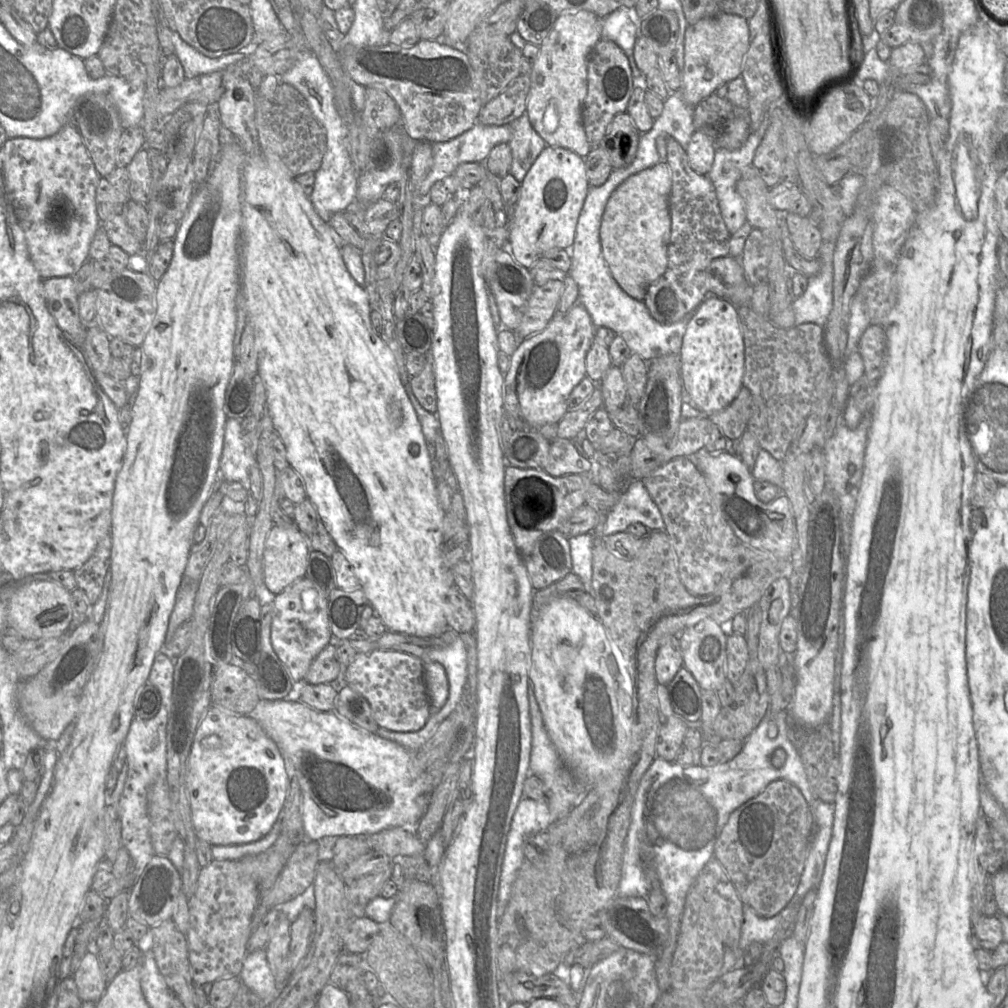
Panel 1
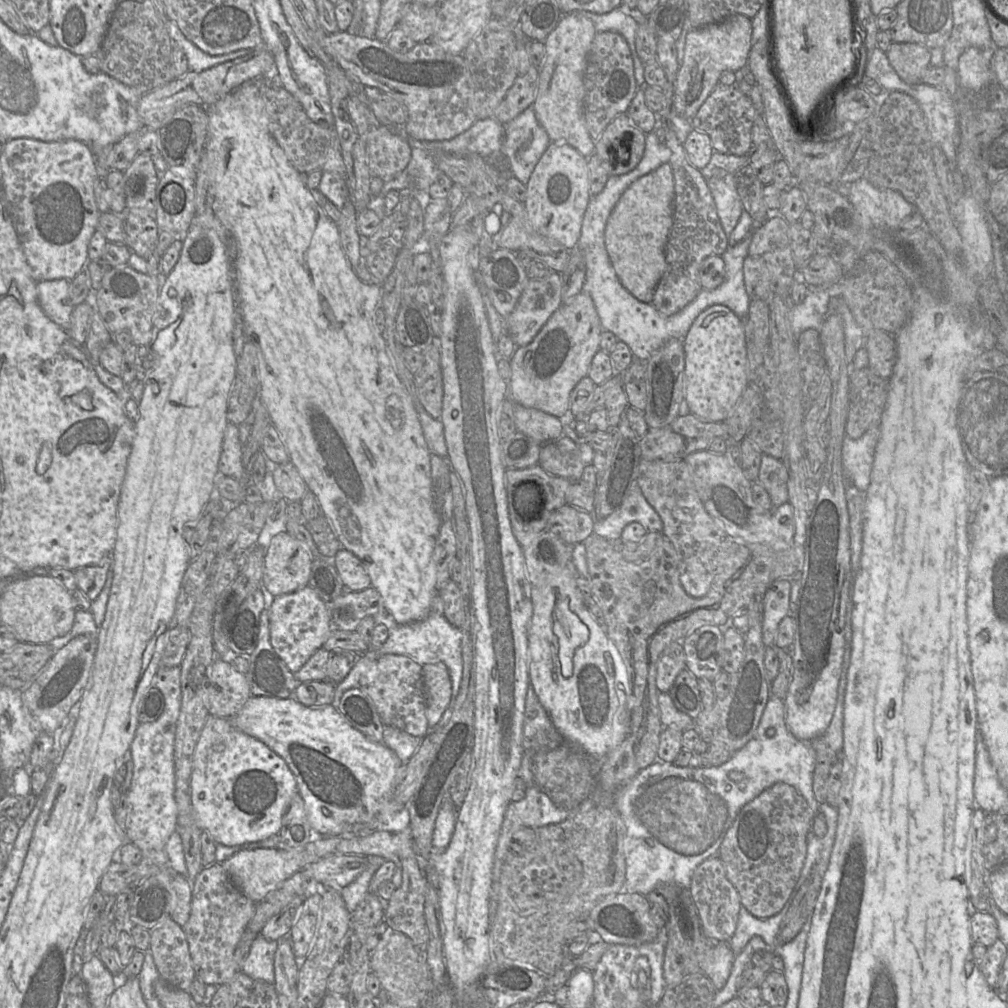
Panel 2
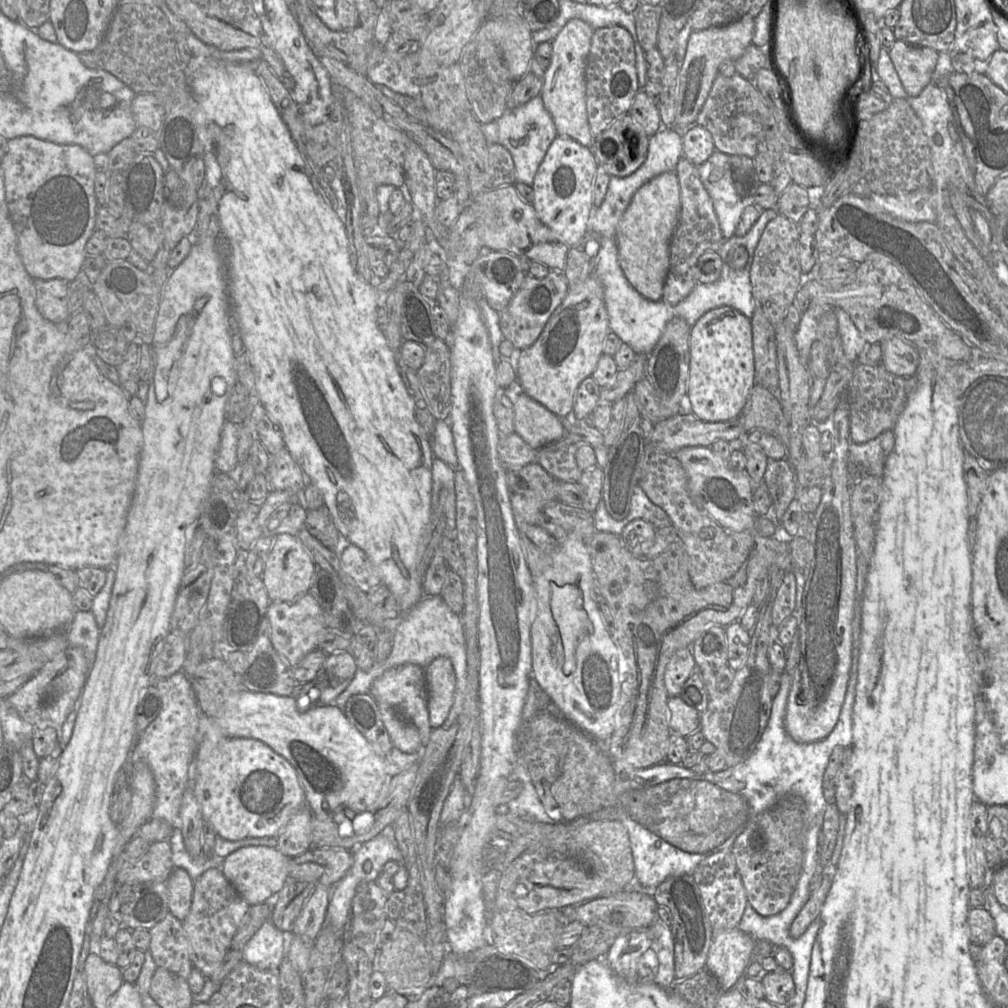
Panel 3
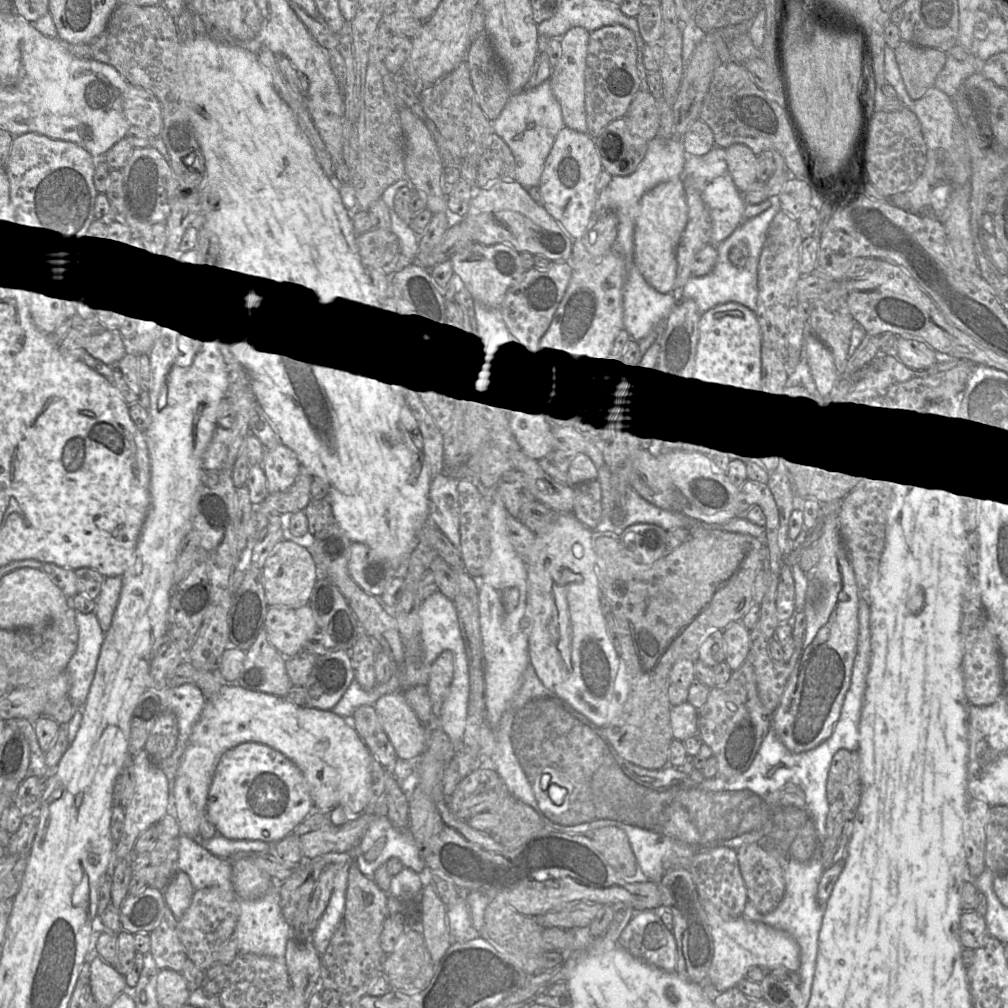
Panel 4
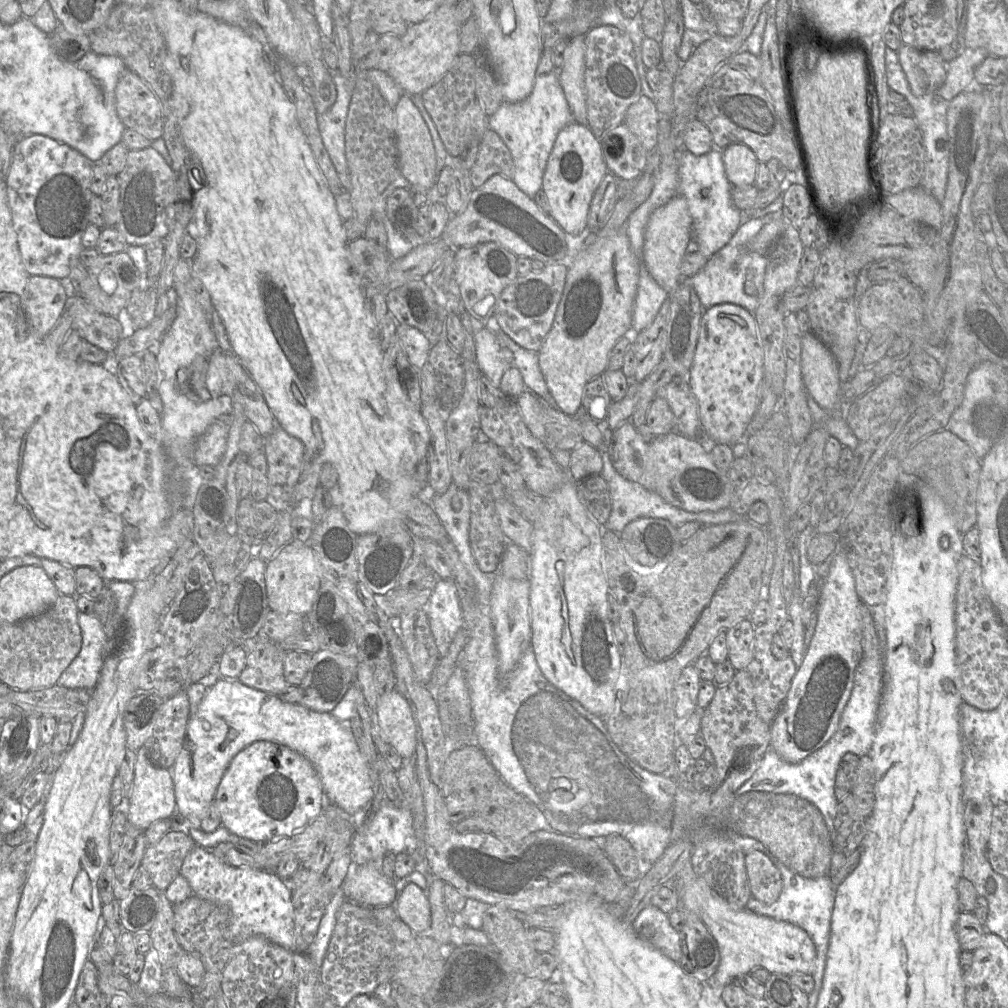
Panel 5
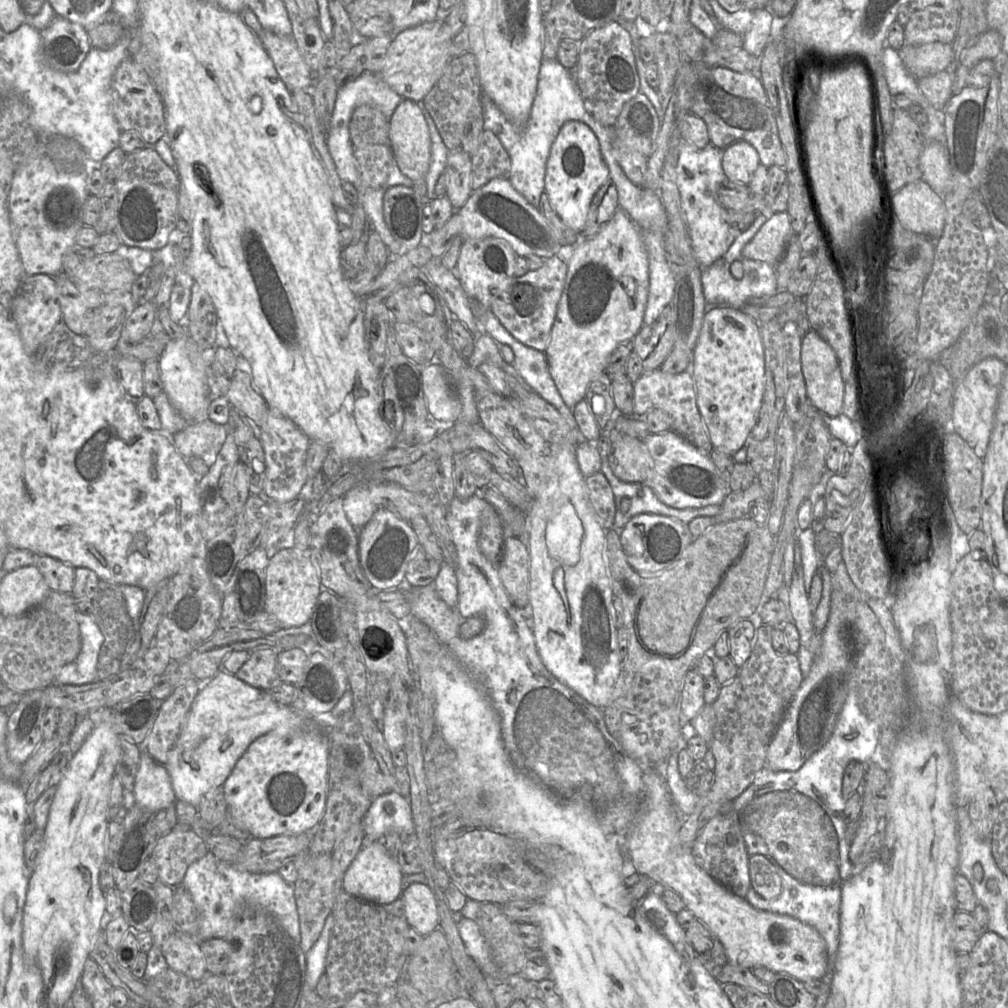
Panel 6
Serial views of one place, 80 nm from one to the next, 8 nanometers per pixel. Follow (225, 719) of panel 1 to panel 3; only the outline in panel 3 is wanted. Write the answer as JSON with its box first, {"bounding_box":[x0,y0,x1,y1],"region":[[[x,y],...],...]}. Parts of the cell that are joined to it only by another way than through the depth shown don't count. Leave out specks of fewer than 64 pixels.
{"bounding_box":[191,721,306,841],"region":[[[211,721],[196,750],[194,780],[191,785],[205,822],[212,826],[217,836],[229,841],[277,837],[294,813],[306,806],[304,790],[288,760],[262,741],[223,737],[219,728],[213,726]]]}

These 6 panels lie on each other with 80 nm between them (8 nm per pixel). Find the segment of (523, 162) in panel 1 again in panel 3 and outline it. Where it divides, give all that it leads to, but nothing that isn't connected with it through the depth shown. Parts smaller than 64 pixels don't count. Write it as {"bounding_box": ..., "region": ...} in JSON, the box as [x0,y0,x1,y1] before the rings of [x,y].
{"bounding_box":[497,95,558,186],"region":[[[540,95],[513,109],[506,109],[497,119],[498,143],[511,154],[516,182],[532,186],[537,170],[552,141],[558,136],[553,118],[546,110]]]}

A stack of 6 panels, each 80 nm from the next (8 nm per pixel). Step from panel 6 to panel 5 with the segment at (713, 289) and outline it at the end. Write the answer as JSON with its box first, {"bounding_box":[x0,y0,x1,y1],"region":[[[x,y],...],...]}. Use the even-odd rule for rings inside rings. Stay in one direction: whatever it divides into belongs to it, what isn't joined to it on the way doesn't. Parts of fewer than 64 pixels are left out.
{"bounding_box":[681,211,782,313],"region":[[[777,211],[761,218],[753,218],[745,221],[740,225],[731,240],[708,259],[706,265],[699,273],[691,278],[683,278],[681,283],[689,284],[694,288],[704,309],[718,304],[732,303],[754,313],[764,294],[767,258],[765,255],[756,252],[745,252],[744,249],[747,243],[754,238],[766,224],[782,217],[782,211]],[[750,270],[755,271],[753,282],[756,294],[754,295],[747,294],[744,289],[747,274]]]}

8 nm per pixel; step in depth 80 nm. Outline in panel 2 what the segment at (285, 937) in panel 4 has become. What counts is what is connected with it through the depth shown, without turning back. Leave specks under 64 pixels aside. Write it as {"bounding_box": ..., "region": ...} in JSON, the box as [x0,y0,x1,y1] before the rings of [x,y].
{"bounding_box":[241,934,278,984],"region":[[[258,934],[242,964],[241,971],[253,979],[274,984],[274,955],[278,941]]]}

